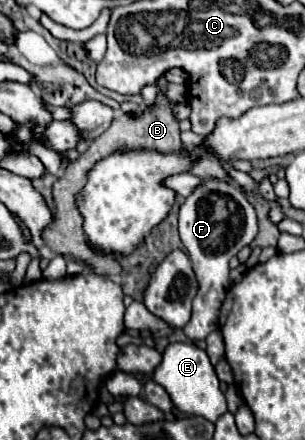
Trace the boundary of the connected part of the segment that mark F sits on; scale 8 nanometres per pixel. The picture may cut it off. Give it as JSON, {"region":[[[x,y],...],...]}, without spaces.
{"region":[[[205,177],[179,209],[179,235],[199,277],[199,293],[193,301],[191,321],[183,327],[191,341],[205,339],[217,329],[219,309],[229,289],[229,261],[257,235],[257,211],[235,183]]]}

